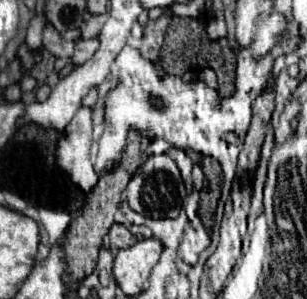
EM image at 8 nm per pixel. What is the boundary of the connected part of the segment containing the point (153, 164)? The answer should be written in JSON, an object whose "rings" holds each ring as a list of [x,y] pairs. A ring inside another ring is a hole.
{"rings":[[[167,154],[151,156],[143,164],[143,168],[131,178],[131,182],[127,186],[129,206],[137,214],[143,214],[147,218],[177,218],[181,212],[181,204],[183,204],[185,196],[187,196],[185,184],[183,184],[183,178],[179,174],[179,168]]]}

